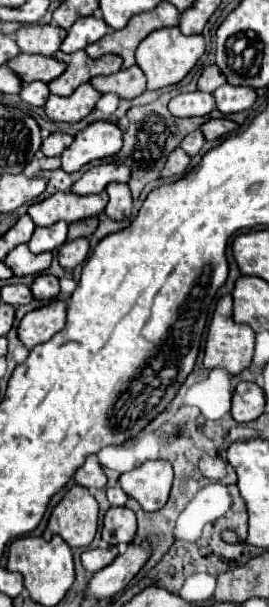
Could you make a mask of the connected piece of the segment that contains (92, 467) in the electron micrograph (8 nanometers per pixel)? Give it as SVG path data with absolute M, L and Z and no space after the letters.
M88 456L86 462L76 470L74 474L74 480L80 484L80 486L86 486L90 490L96 490L96 488L106 488L106 474L98 462L96 456Z

